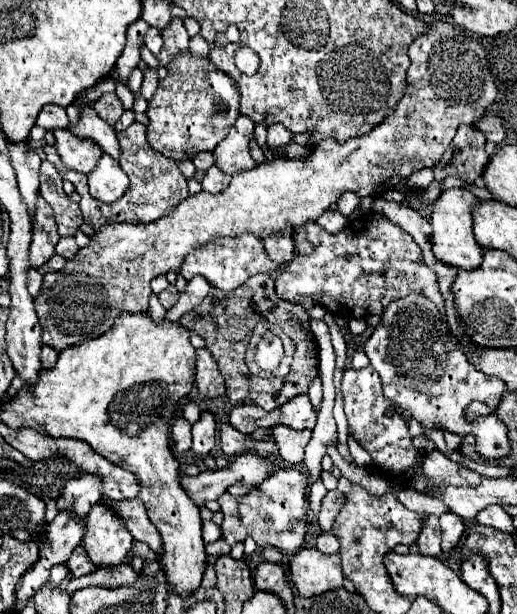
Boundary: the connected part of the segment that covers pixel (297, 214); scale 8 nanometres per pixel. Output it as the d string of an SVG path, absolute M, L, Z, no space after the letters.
M449 22L431 24L429 32L419 36L409 48L411 66L407 70L407 90L397 104L395 112L377 128L373 128L365 136L351 138L343 144L337 140L323 140L305 160L291 158L275 158L271 162L259 164L259 168L237 172L231 184L219 192L199 192L183 200L175 210L167 216L149 222L149 224L105 224L93 234L91 242L77 252L71 260L67 260L67 270L47 272L43 276L43 286L33 300L37 318L41 322L41 342L63 352L73 344L81 344L85 340L101 336L109 326L113 326L115 316L121 312L145 312L149 298L149 284L155 276L169 274L181 270L181 260L201 244L207 244L215 238L237 238L245 232L253 232L261 238L275 236L285 228L297 228L309 220L317 220L333 202L339 200L341 192L357 192L359 196L379 196L399 182L403 182L409 174L433 168L439 164L445 154L449 142L455 136L459 124L475 124L485 114L485 110L493 104L497 96L497 88L493 76L489 72L489 64L485 58L485 50L477 38L467 38L461 30L457 30Z

